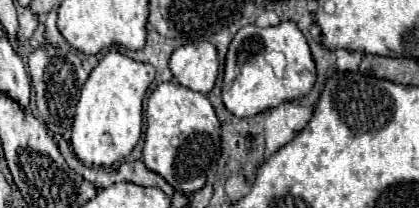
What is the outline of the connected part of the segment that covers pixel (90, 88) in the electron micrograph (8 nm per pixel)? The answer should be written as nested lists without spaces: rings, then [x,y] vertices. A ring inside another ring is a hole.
[[[109,51],[91,71],[81,89],[71,133],[73,151],[85,167],[109,167],[133,151],[143,135],[143,99],[153,79],[155,69],[151,65],[133,61],[119,51]]]

